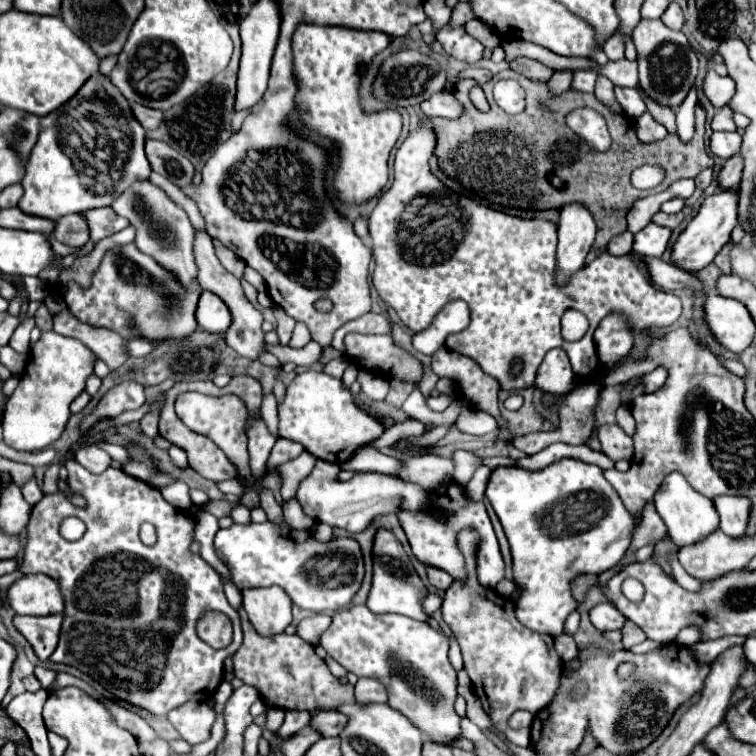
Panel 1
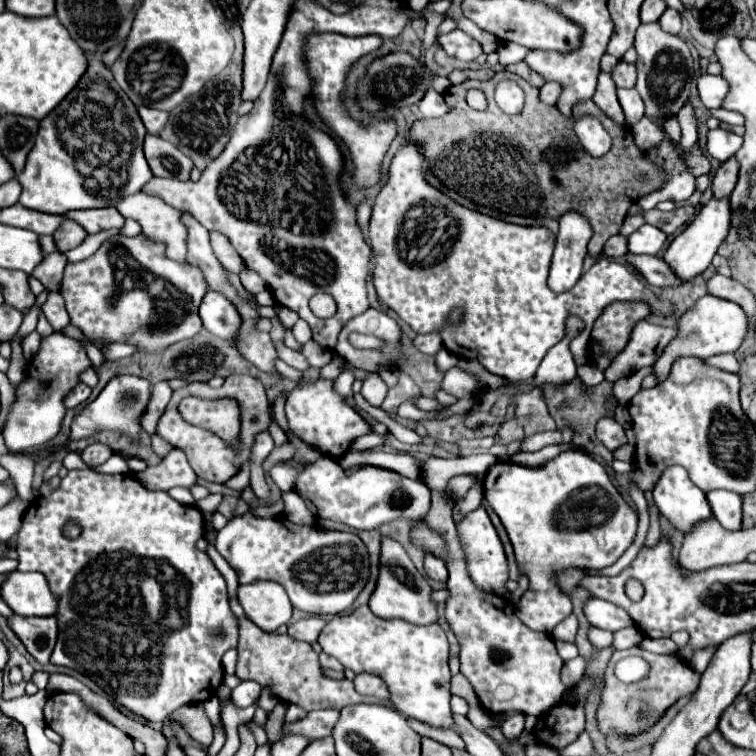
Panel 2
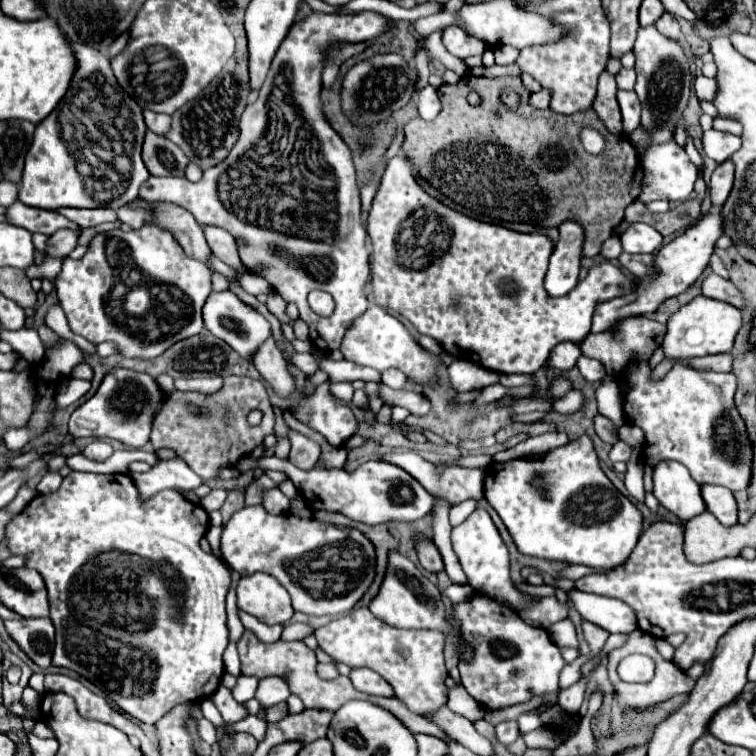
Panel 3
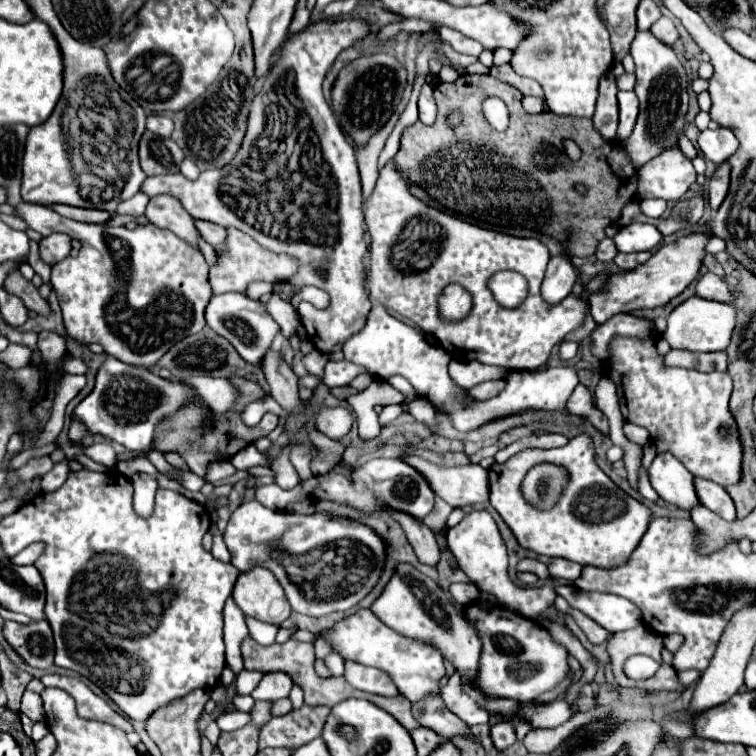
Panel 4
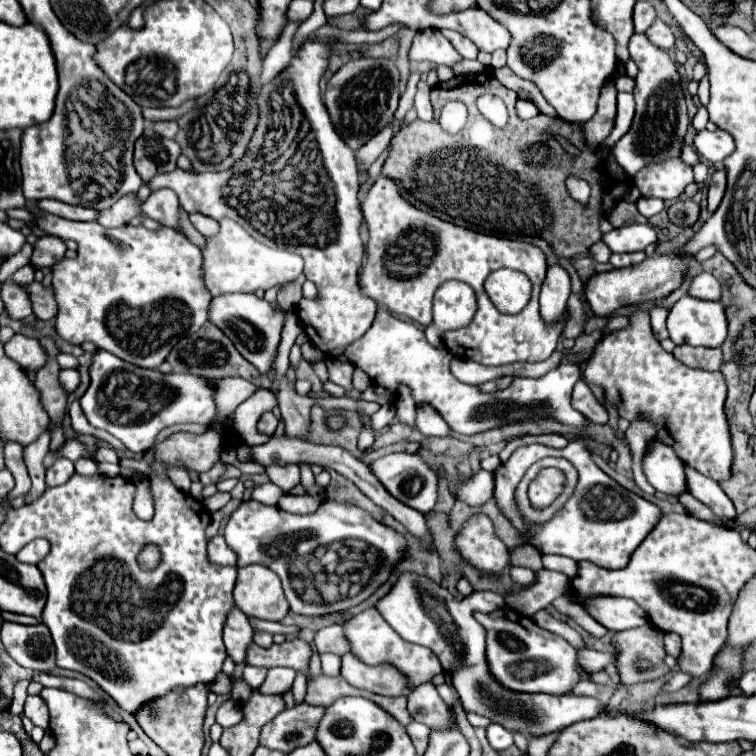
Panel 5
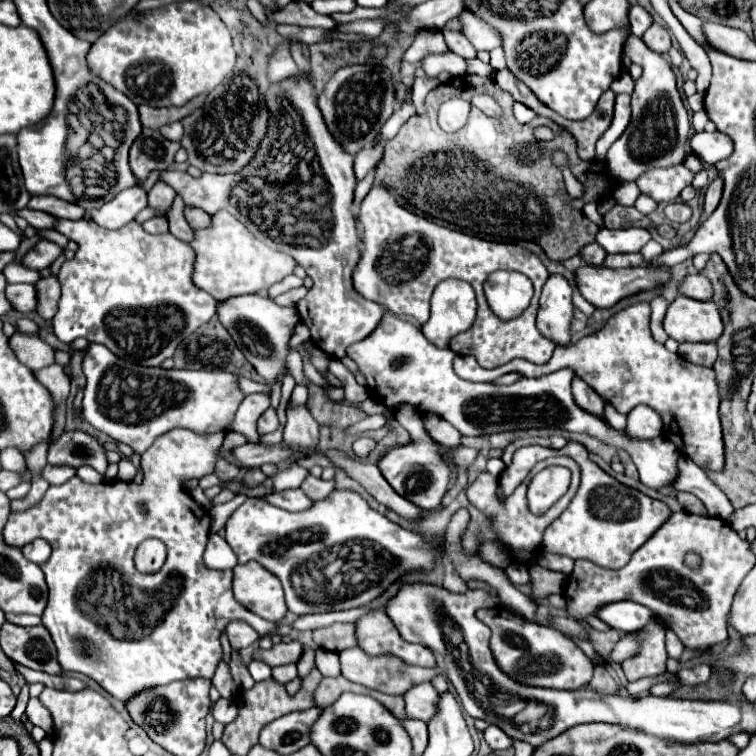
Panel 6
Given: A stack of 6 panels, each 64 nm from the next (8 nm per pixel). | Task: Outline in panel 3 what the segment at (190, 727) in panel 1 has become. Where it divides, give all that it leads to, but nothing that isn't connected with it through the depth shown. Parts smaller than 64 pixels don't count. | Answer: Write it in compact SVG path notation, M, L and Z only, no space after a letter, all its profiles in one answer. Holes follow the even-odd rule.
M200 718L198 724L200 724L200 736L208 744L216 744L216 728L214 728L214 724L210 720L206 720L206 718Z

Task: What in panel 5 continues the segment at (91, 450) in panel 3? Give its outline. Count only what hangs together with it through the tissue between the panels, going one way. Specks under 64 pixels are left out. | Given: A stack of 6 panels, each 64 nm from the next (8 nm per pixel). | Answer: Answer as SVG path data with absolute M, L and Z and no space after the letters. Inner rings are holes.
M100 446L100 448L96 450L96 460L114 464L118 464L120 462L118 452L116 452L116 450L112 450L112 448L108 448L108 446Z

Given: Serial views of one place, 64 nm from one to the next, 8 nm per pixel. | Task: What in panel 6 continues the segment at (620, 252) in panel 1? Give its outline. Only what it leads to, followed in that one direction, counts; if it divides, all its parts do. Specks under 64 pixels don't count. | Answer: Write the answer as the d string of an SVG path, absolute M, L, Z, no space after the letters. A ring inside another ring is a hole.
M592 242L592 244L584 246L584 248L578 252L578 256L580 256L582 260L586 260L588 264L592 264L592 266L602 266L606 252L602 250L602 246L600 246L600 244Z

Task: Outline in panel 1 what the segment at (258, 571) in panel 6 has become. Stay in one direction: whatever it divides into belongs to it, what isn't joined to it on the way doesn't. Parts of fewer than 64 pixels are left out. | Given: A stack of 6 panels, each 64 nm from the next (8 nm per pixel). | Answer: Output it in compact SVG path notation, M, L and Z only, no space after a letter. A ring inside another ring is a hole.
M280 586L242 590L242 606L262 636L282 634L292 622L292 600Z

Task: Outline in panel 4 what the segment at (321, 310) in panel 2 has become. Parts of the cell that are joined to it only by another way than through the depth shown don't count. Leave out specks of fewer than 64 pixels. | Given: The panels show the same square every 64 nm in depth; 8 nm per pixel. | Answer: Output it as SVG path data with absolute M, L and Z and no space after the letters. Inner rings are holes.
M305 286L301 292L295 296L292 300L292 306L294 310L297 310L297 307L301 301L308 301L316 308L324 309L328 307L330 303L330 298L326 292L320 290L313 286Z

